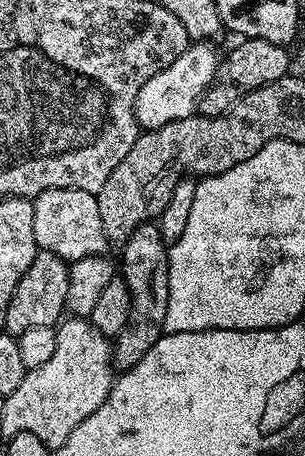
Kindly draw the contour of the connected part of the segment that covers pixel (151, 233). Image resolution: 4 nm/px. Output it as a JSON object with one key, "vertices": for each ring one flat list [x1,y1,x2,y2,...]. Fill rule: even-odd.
{"vertices":[[146,223,135,227,131,235,120,246,120,276,125,278,129,292,129,314,123,331,112,342,113,364,124,371,135,367,151,347,165,333,167,319,167,295,169,294,169,245,161,238,161,229,157,223]]}

